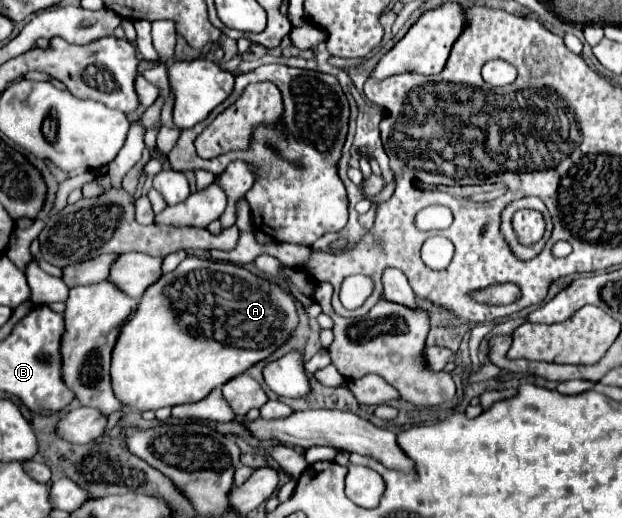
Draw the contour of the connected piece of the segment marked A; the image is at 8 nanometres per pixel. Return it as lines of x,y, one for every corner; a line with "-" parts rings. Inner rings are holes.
188,257
180,263
176,271
164,273
160,281
146,289
136,315
122,329
116,349
112,351
110,373
114,393
124,405
134,411
156,411
166,405
174,407
200,401
212,389
226,383
222,387
224,397
228,399
232,411
238,417
244,417
250,409
260,409
268,401
258,381
254,381
244,371
254,367
258,361
268,359
282,343
286,343
294,335
296,327
296,305
292,295
284,291
282,285
262,279
234,263

